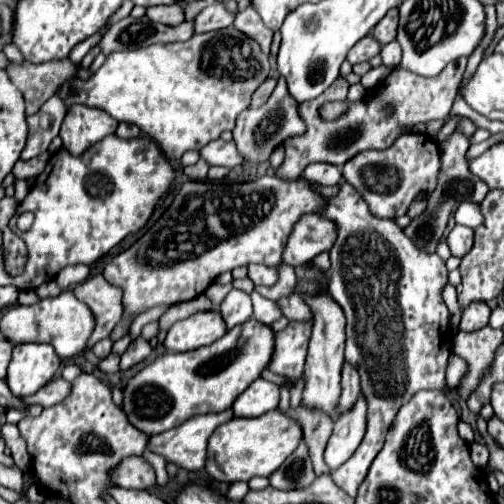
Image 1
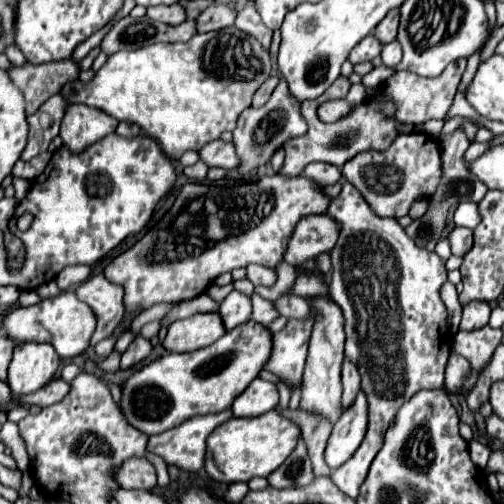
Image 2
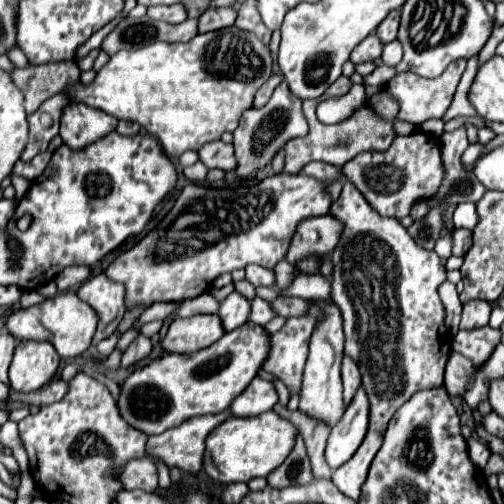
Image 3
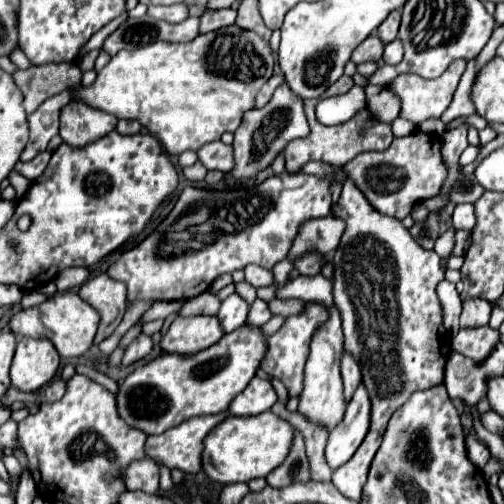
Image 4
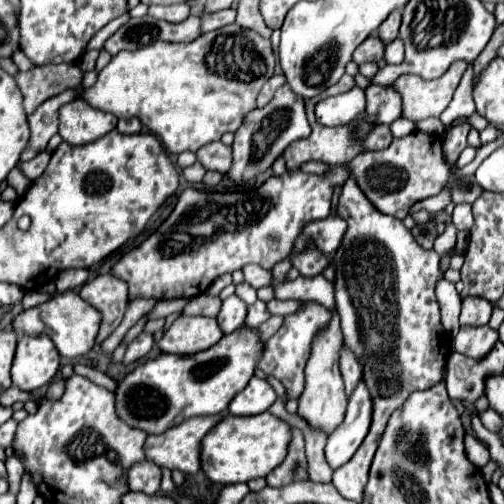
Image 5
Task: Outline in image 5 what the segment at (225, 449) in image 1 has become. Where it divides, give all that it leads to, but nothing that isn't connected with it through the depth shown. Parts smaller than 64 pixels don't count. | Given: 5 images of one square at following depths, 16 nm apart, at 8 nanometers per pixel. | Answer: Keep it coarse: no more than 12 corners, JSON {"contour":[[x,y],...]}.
{"contour":[[228,414],[202,440],[212,482],[268,476],[288,454],[290,424]]}

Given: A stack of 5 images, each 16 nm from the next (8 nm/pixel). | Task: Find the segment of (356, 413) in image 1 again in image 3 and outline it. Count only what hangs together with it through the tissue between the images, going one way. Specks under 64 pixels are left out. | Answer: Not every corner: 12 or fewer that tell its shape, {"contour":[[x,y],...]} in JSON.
{"contour":[[360,388],[332,428],[326,462],[352,458],[368,430],[368,398]]}

